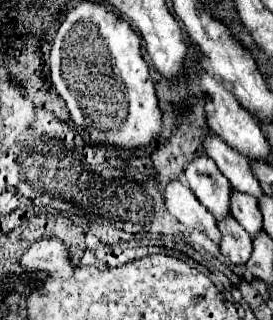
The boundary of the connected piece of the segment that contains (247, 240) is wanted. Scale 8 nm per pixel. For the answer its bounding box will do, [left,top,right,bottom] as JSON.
[219,221,251,267]

